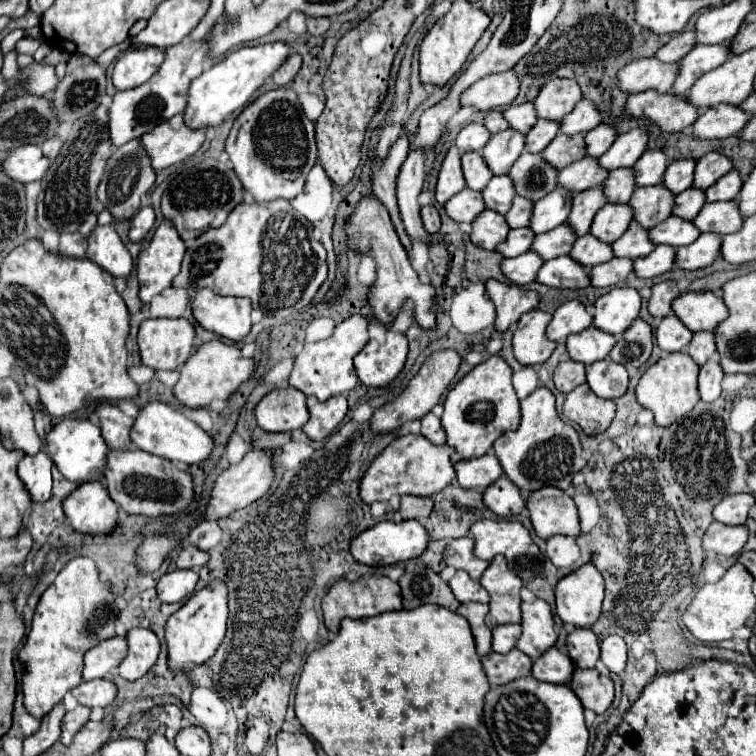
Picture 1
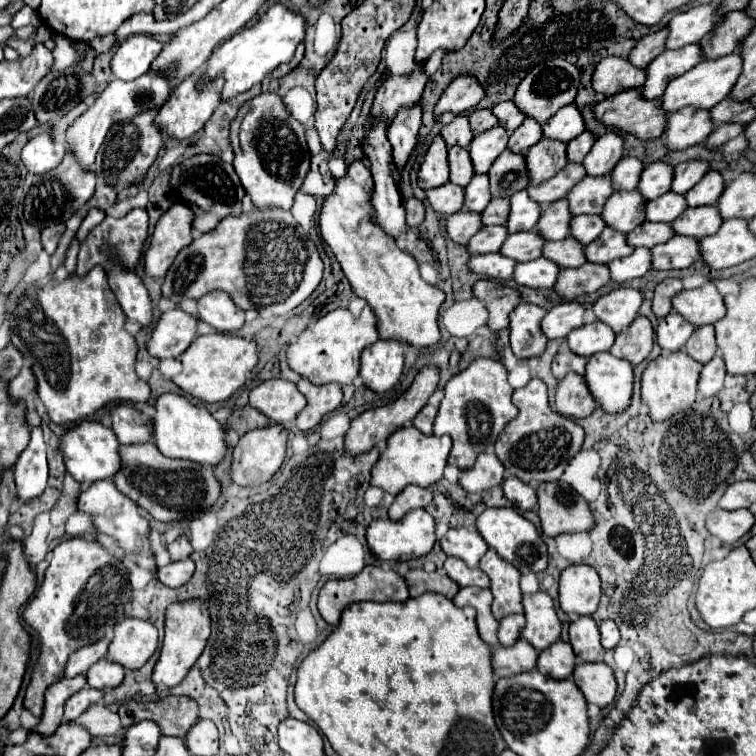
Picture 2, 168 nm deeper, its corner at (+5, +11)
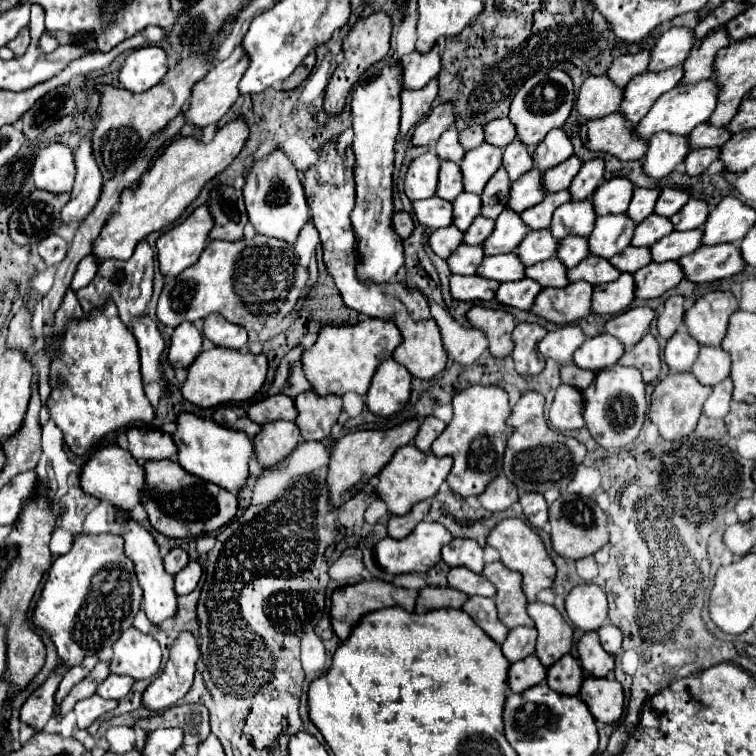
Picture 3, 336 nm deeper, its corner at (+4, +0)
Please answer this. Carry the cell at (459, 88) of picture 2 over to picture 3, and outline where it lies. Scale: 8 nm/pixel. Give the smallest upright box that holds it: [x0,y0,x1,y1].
[410,103,454,147]

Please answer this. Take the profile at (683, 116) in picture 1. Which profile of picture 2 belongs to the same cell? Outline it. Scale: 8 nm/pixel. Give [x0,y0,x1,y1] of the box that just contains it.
[595,90,667,140]

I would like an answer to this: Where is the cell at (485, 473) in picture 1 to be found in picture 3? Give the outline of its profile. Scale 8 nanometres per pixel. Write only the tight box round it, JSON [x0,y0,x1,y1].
[478,477,518,511]

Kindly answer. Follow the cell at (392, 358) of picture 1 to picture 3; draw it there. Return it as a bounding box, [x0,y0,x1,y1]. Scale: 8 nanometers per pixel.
[366,359,412,417]

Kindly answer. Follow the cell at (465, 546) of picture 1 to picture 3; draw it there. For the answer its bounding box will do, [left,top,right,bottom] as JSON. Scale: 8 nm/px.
[442,539,484,573]

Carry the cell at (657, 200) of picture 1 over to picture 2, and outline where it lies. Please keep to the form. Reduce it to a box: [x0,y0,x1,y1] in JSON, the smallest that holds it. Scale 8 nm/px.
[601,190,645,232]

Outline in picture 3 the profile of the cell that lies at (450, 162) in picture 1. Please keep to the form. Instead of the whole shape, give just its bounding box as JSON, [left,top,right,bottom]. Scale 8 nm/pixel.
[404,149,440,201]

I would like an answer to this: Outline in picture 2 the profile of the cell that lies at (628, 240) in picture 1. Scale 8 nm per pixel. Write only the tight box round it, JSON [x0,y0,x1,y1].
[585,228,635,264]

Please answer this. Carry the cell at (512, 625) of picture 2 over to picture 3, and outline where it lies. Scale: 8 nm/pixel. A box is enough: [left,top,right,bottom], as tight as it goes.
[502,627,536,661]

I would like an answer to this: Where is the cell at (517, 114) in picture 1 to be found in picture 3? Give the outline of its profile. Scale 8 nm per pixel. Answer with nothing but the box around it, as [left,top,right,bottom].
[484,117,516,149]

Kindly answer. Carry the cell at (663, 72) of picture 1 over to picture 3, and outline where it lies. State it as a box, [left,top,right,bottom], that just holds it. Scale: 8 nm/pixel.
[576,75,622,121]

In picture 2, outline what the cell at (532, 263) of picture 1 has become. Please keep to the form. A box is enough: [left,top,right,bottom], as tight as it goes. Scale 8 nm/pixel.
[469,252,515,280]

